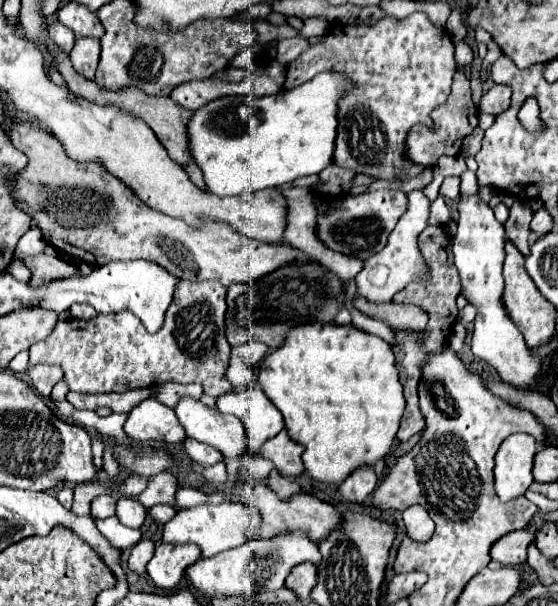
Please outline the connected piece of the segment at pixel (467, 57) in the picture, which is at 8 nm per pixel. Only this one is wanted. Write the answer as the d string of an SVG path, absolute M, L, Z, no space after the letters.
M458 41L456 43L456 53L454 53L454 59L456 59L456 63L458 63L458 67L460 69L464 69L464 67L468 67L470 63L472 63L472 49L470 49L470 45L466 43L466 41Z

